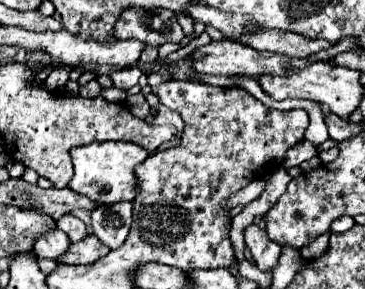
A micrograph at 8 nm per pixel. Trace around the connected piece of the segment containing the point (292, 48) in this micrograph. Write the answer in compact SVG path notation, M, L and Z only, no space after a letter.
M278 29L246 33L240 41L258 51L290 55L294 59L310 57L310 55L334 45L334 43L326 43L326 39L306 39L302 35L294 35L294 33L286 33L286 31L278 31Z

